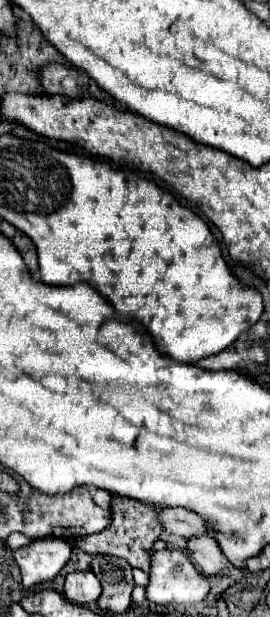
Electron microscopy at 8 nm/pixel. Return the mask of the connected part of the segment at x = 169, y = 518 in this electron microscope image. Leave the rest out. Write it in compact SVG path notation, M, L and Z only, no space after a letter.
M159 508L157 514L161 514L161 526L165 526L165 532L179 534L183 538L201 534L207 530L205 522L191 510L185 508Z

